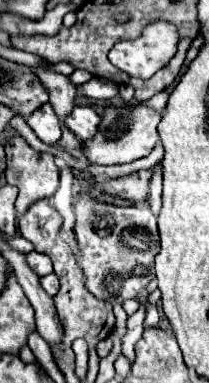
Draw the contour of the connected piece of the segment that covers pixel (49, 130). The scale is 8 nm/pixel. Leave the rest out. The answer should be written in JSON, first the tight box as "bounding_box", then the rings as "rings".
{"bounding_box":[27,104,61,144],"rings":[[[43,104],[39,106],[29,118],[27,124],[33,128],[33,132],[39,136],[41,142],[45,144],[55,144],[61,138],[61,128],[59,128],[59,120],[55,118],[55,112],[51,108],[51,104]]]}

